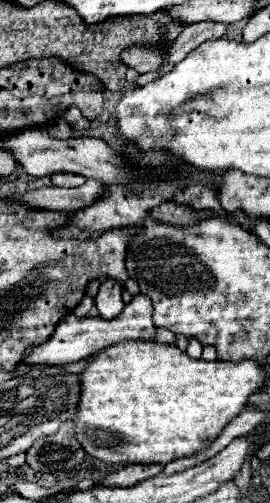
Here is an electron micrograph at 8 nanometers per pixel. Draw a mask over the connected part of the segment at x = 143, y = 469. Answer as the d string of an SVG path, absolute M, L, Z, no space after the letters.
M130 464L104 478L104 486L134 486L146 478L152 478L162 472L160 464Z

